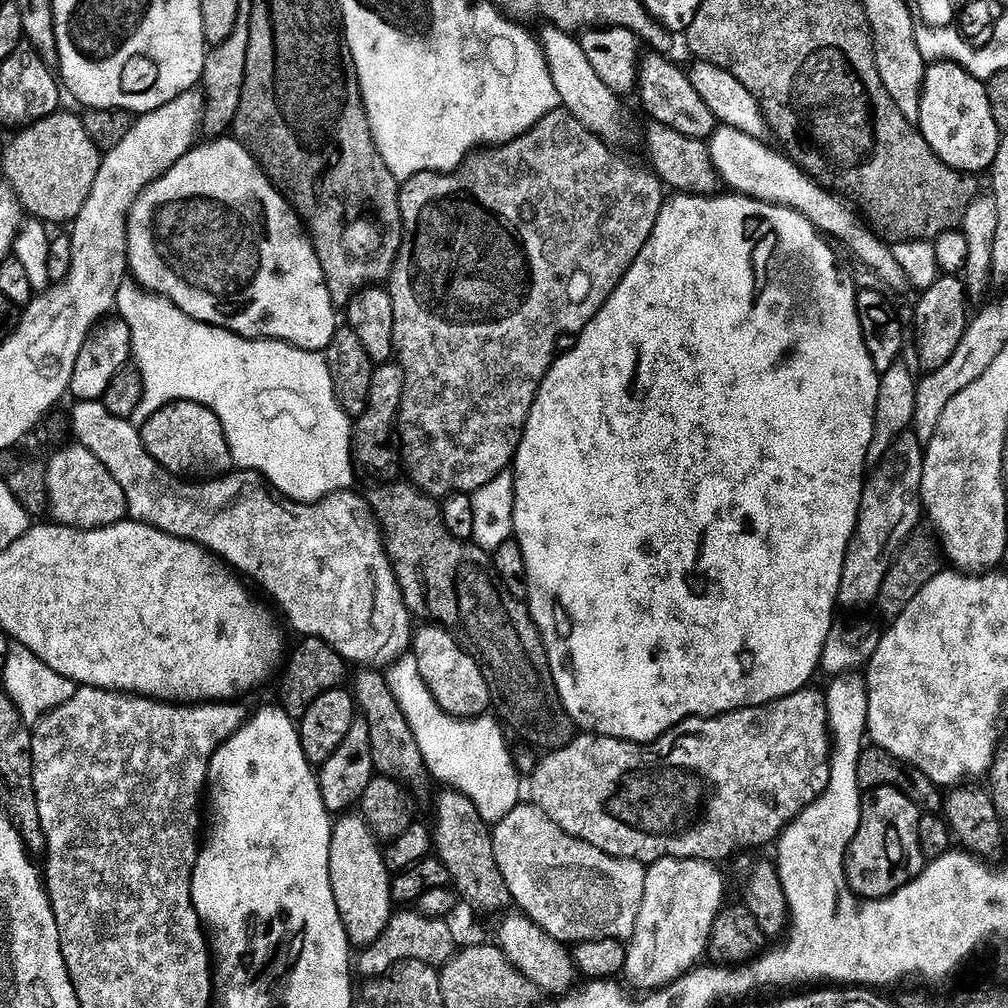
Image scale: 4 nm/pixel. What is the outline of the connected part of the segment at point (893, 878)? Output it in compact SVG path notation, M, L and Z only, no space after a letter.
M875 788L863 797L860 818L851 833L852 841L847 841L844 858L844 876L857 896L864 900L885 900L919 878L926 867L918 846L921 815L916 803L896 788Z

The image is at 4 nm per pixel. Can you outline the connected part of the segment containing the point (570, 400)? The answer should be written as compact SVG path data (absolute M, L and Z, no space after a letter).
M676 194L676 195L673 195L673 196L672 196L672 197L671 197L671 199L669 199L669 200L668 200L668 201L667 201L667 203L665 203L665 205L664 205L664 209L663 209L663 210L661 210L661 212L660 212L660 213L659 213L659 214L658 214L658 222L657 222L657 223L656 223L656 225L655 225L655 226L654 226L654 234L650 234L650 242L646 242L646 246L642 246L642 254L638 254L638 258L637 258L637 259L636 259L636 261L635 261L635 262L634 262L634 266L630 266L630 270L629 270L629 271L628 271L628 272L627 272L627 273L626 273L626 275L624 275L624 277L623 277L623 278L622 278L622 282L621 282L621 283L620 283L620 285L618 285L618 286L617 286L617 287L616 287L616 289L615 289L615 290L614 290L614 294L613 294L613 295L612 295L612 296L611 296L611 298L610 298L610 299L609 299L609 300L607 300L607 301L606 301L606 302L605 302L605 304L604 304L604 305L603 305L603 306L602 306L602 310L601 310L601 311L600 311L600 312L599 312L599 314L597 314L597 315L596 315L596 316L595 316L595 317L594 317L594 319L592 319L592 321L590 321L590 322L589 322L589 324L588 324L588 325L586 325L586 326L585 326L585 328L584 328L584 330L583 330L583 332L581 332L581 333L579 333L579 335L577 335L577 336L576 336L576 337L575 337L575 340L574 340L574 343L576 343L576 345L574 345L574 346L573 346L573 348L572 348L572 349L570 349L570 350L569 350L569 352L568 352L568 353L566 353L566 354L565 354L565 356L564 356L564 357L562 357L562 358L561 358L561 360L560 360L560 357L559 357L559 359L557 359L557 360L556 360L556 361L555 361L555 363L553 363L553 365L552 365L552 367L551 367L551 368L549 368L549 370L548 370L548 375L547 375L547 376L545 376L545 378L544 378L544 381L543 381L543 382L542 382L542 386L541 386L541 387L540 387L540 392L539 392L539 394L538 394L538 395L537 395L537 396L536 396L536 401L535 401L535 402L534 402L534 406L533 406L533 407L532 407L532 409L531 409L531 410L530 410L530 418L529 418L529 419L528 419L528 421L527 421L527 422L526 422L526 426L525 426L525 427L524 427L524 437L522 437L522 438L521 438L521 439L520 439L520 445L519 445L519 446L518 446L518 450L517 450L517 451L516 451L516 459L515 459L515 461L514 461L514 487L515 487L515 490L516 490L516 493L515 493L515 494L514 494L514 526L513 526L513 527L512 527L512 530L513 530L513 533L514 533L514 539L515 539L515 541L516 541L516 543L518 543L518 544L520 544L520 545L521 545L521 546L522 546L522 558L526 558L526 574L527 574L527 575L528 575L528 603L527 603L527 606L528 606L528 610L529 610L529 612L531 612L531 614L532 614L532 620L533 620L533 622L534 622L534 623L535 623L535 624L536 624L536 625L537 625L537 626L538 626L538 630L539 630L539 631L540 631L540 637L541 637L541 638L543 638L543 639L544 639L544 645L545 645L545 646L546 646L546 654L547 654L547 655L548 655L548 661L549 661L549 662L550 662L550 670L551 670L551 671L552 671L552 673L553 673L553 674L554 674L554 682L555 682L555 683L556 683L556 689L557 689L557 690L558 690L558 694L559 694L559 695L560 695L560 700L561 700L561 701L562 701L562 702L563 702L563 704L564 704L564 709L565 709L565 710L567 710L567 711L568 711L568 717L570 717L570 719L572 719L572 720L573 720L573 722L574 722L574 723L575 723L575 725L576 725L576 727L577 727L577 729L580 729L580 730L583 730L583 731L584 731L584 732L585 732L585 733L588 733L588 734L595 734L595 735L597 735L597 736L609 736L609 737L610 737L610 738L612 738L612 739L614 739L614 740L624 740L624 741L627 741L627 742L628 742L628 743L629 743L629 744L642 744L642 745L645 745L645 746L647 746L647 745L649 745L649 744L651 744L651 743L652 743L652 741L653 741L653 740L658 740L658 739L660 739L660 737L662 737L662 736L667 736L667 734L668 734L668 732L669 732L669 730L671 730L671 729L672 729L672 728L677 728L677 727L678 727L678 726L679 726L679 724L681 724L681 723L682 723L682 721L684 721L684 720L690 720L690 719L693 719L693 718L707 718L707 717L709 717L709 716L722 716L722 715L724 715L724 713L726 713L726 712L736 712L736 711L737 711L737 710L739 710L739 709L740 709L740 708L761 708L761 707L762 707L762 706L763 706L763 705L764 705L764 704L773 704L773 703L774 703L774 701L775 701L775 700L781 700L781 699L782 699L782 698L786 698L786 697L787 697L787 696L789 696L789 695L790 695L790 694L794 694L794 693L795 693L795 692L801 692L801 690L803 690L803 689L804 689L804 688L807 688L807 687L809 687L809 685L811 685L811 684L812 684L812 683L813 683L813 681L812 681L812 675L814 675L814 674L816 674L816 675L817 675L817 672L818 672L818 669L819 669L819 668L820 668L820 656L821 656L821 655L822 655L822 654L823 654L823 650L824 650L824 645L825 645L825 644L826 644L826 642L827 642L827 638L828 638L828 636L831 636L831 635L833 635L833 632L834 632L834 628L832 628L832 615L834 615L834 614L835 614L835 615L837 615L837 612L838 612L838 605L837 605L837 603L836 603L836 595L837 595L837 594L838 594L838 586L839 586L839 585L840 585L840 583L841 583L841 582L842 582L842 566L843 566L843 565L844 565L844 559L845 559L845 558L846 558L846 550L847 550L847 549L848 549L848 547L849 547L849 546L850 546L850 542L851 542L851 541L852 541L852 535L854 535L854 534L855 534L855 532L856 532L856 520L857 520L857 518L858 518L858 517L859 517L859 516L860 516L860 501L861 501L861 500L863 500L863 498L864 498L864 490L865 490L865 487L866 487L866 476L865 476L865 480L864 480L864 463L866 463L866 462L867 462L867 460L868 460L868 452L869 452L869 453L871 453L871 452L872 452L872 451L873 451L873 446L872 446L872 439L873 439L873 438L874 438L874 414L875 414L875 413L876 413L876 403L877 403L877 402L878 402L878 390L879 390L879 389L880 389L880 378L881 378L881 373L878 373L878 372L876 372L876 371L875 371L875 370L874 370L874 362L870 362L870 354L869 354L869 353L868 353L868 351L867 351L867 350L866 350L866 342L865 342L865 341L864 341L864 339L863 339L863 338L862 338L862 326L861 326L861 325L860 325L860 323L859 323L859 322L858 322L858 310L857 310L857 309L856 309L856 298L857 298L857 295L858 295L858 288L855 288L855 286L854 286L854 285L852 285L852 284L851 284L851 282L850 282L850 281L848 281L848 280L844 280L844 276L843 276L843 274L842 274L842 273L840 273L840 272L839 272L839 270L838 270L838 269L836 269L836 256L835 256L835 254L834 254L834 253L832 253L832 248L831 248L831 246L832 246L832 247L833 247L833 245L832 245L832 244L831 244L831 243L829 243L829 241L828 241L828 240L827 240L827 239L825 239L825 237L824 237L824 236L823 236L823 235L821 235L821 233L819 233L819 232L817 232L817 230L816 230L816 227L814 227L814 225L812 225L812 224L811 224L811 223L810 223L810 221L808 221L808 219L806 219L806 218L805 218L805 217L804 217L804 216L803 216L803 215L802 215L802 214L798 214L798 213L797 213L797 212L795 212L795 211L794 211L794 209L793 209L793 208L782 208L782 207L780 207L780 205L778 205L778 204L768 204L768 203L766 203L766 202L765 202L765 200L753 200L753 199L752 199L752 197L751 197L751 196L741 196L741 195L739 195L739 194L727 194L727 195L728 195L728 196L720 196L720 195L721 195L721 194L713 194L713 195L711 195L711 196L685 196L685 195L683 195L683 194Z

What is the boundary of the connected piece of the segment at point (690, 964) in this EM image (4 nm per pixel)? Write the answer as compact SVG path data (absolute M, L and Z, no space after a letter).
M662 858L658 862L647 865L646 894L636 923L636 935L627 945L628 957L624 963L626 976L629 976L638 987L644 988L640 990L666 988L678 977L693 971L705 959L714 918L718 918L720 909L726 904L724 876L716 868L719 867L707 860L679 860L678 858Z

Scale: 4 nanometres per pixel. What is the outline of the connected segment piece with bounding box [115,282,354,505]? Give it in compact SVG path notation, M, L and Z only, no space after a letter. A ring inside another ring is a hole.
M125 282L118 290L115 311L130 328L132 356L143 388L138 410L131 418L133 424L143 426L163 408L180 401L198 403L218 416L233 465L263 478L281 497L315 505L351 489L348 487L354 465L354 424L335 396L324 354L307 352L281 340L247 340L224 328L211 328L187 316L166 298L145 294L132 282ZM295 392L296 412L288 408Z

